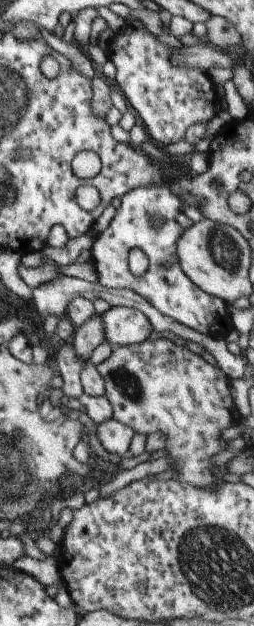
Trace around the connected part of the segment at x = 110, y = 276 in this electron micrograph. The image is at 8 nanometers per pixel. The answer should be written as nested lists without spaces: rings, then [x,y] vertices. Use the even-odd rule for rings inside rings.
[[[150,184],[134,188],[120,199],[121,205],[113,219],[101,233],[94,236],[90,248],[89,261],[97,274],[97,283],[109,290],[130,288],[159,314],[168,316],[172,321],[200,335],[223,337],[227,327],[230,327],[227,305],[198,289],[179,268],[176,246],[183,229],[175,222],[175,216],[180,212],[180,200],[175,193],[167,184]],[[151,213],[159,213],[165,219],[157,231],[148,225],[148,215]],[[133,248],[141,250],[149,261],[149,267],[140,279],[135,279],[128,271],[128,250]]]

